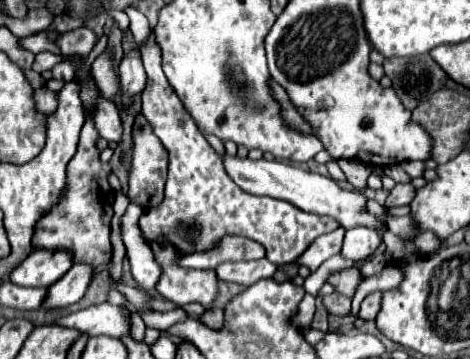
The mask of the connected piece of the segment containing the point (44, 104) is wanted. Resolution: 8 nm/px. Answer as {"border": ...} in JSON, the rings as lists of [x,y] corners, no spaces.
{"border":[[[38,88],[38,90],[34,90],[34,94],[32,94],[32,98],[34,98],[34,106],[36,106],[36,110],[40,112],[40,114],[50,114],[50,112],[54,112],[54,104],[56,104],[56,94],[54,92],[50,92],[50,90],[46,90],[46,88]]]}

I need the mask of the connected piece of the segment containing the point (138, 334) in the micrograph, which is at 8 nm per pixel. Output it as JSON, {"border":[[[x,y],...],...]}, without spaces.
{"border":[[[132,312],[130,320],[132,320],[132,330],[130,330],[132,338],[134,338],[134,340],[142,340],[142,338],[144,338],[144,328],[146,328],[142,316],[140,316],[138,312]]]}

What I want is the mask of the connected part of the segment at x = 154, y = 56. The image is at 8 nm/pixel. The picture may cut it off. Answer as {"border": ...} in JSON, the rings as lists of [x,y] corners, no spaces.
{"border":[[[154,30],[140,44],[140,54],[148,74],[148,82],[142,92],[142,114],[170,154],[164,202],[140,218],[140,228],[148,242],[164,234],[168,242],[180,250],[180,254],[188,254],[210,248],[226,234],[238,234],[260,242],[266,248],[270,262],[286,264],[300,258],[318,236],[338,228],[338,222],[332,218],[306,214],[296,206],[290,206],[290,202],[268,196],[252,196],[238,188],[238,184],[226,174],[222,158],[216,156],[214,148],[198,132],[194,120],[168,84],[162,72],[162,50],[154,38]]]}

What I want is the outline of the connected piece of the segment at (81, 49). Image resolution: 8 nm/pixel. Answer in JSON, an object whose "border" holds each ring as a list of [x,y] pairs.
{"border":[[[76,28],[64,34],[58,34],[56,38],[56,46],[60,48],[62,56],[70,56],[70,54],[78,54],[78,56],[88,56],[90,50],[94,48],[98,36],[90,30],[90,28]]]}

